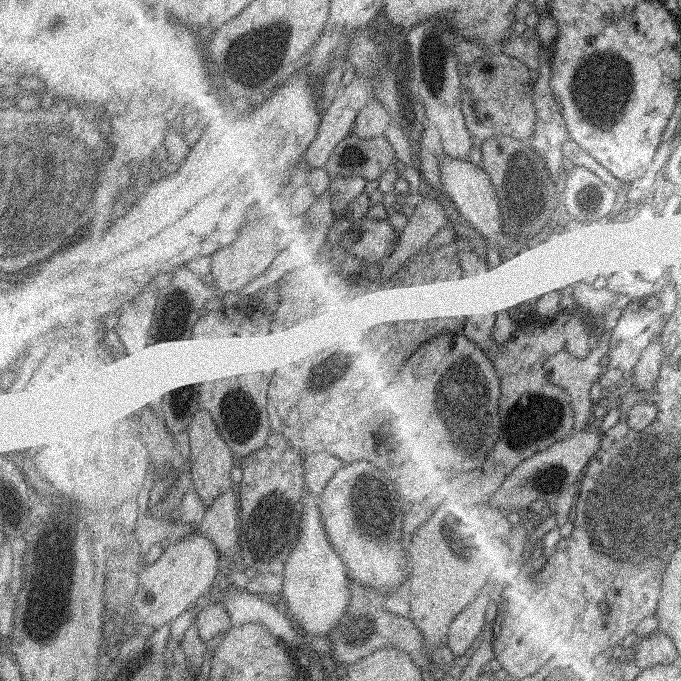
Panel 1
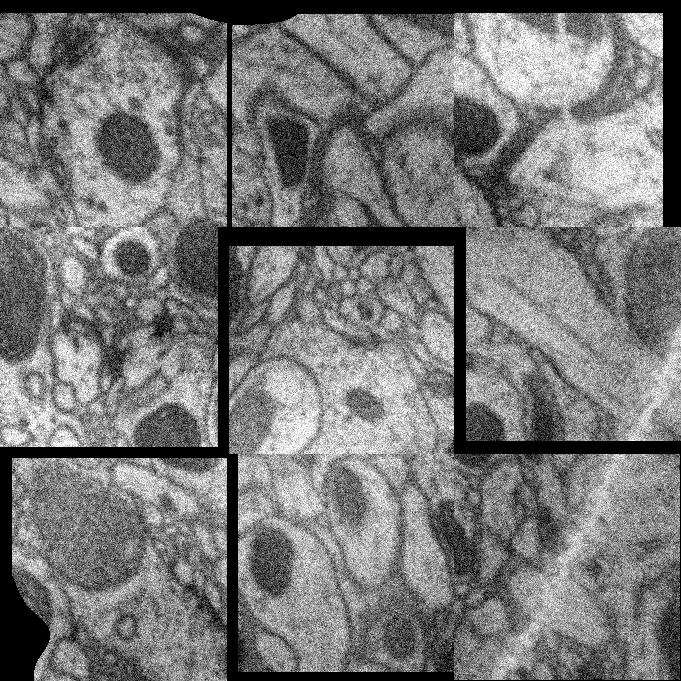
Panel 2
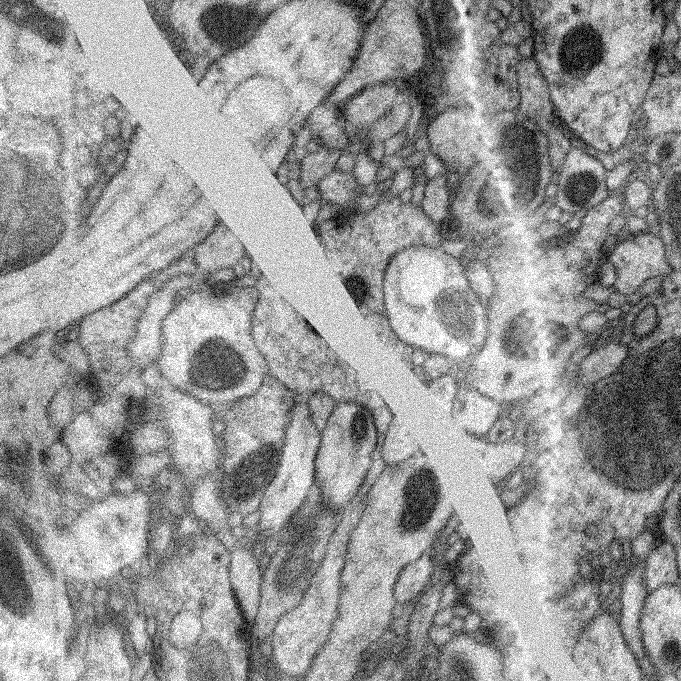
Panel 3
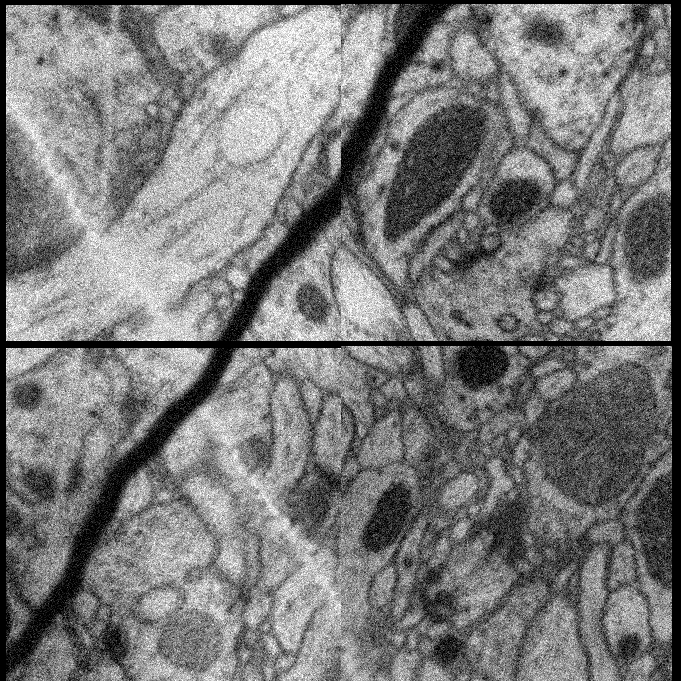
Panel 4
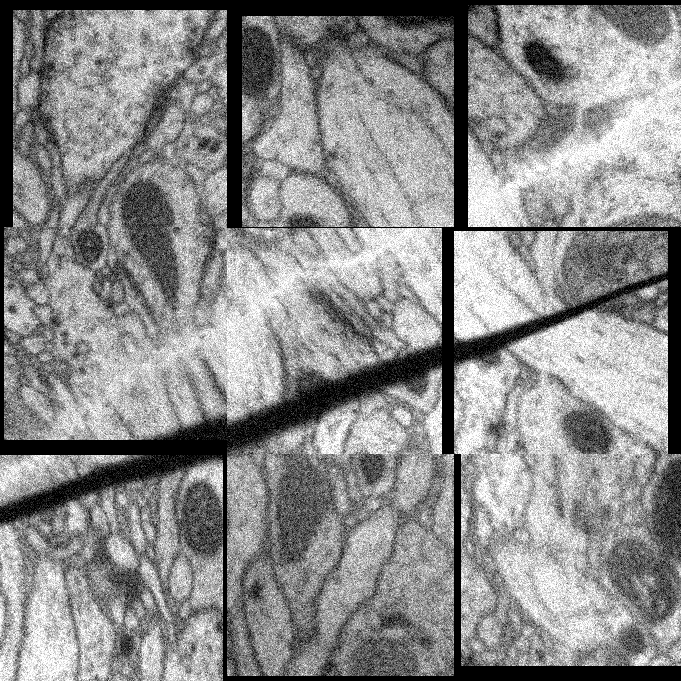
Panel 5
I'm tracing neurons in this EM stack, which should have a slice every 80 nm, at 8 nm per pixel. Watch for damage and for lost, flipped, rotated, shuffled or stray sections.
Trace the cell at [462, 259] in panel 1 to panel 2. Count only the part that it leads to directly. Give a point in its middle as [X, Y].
[237, 370]

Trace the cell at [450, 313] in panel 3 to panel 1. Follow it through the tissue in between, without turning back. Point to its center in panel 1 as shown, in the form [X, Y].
[445, 402]

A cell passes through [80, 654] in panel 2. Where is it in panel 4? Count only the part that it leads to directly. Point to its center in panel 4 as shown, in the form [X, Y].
[622, 570]

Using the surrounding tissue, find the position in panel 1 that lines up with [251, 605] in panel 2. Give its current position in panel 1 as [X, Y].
[486, 573]

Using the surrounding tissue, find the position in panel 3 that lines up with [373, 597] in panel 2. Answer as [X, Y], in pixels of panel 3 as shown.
[324, 541]

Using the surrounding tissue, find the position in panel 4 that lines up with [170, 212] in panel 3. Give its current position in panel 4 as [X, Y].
[215, 215]

